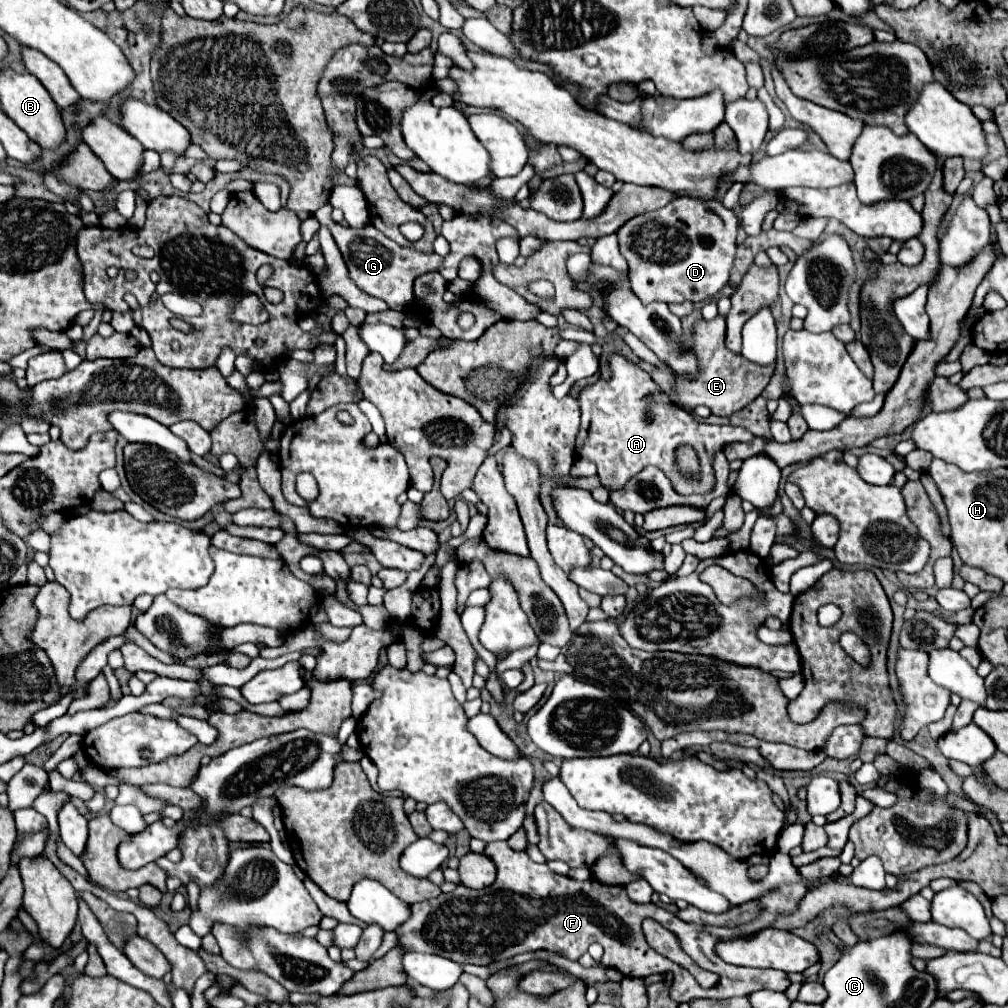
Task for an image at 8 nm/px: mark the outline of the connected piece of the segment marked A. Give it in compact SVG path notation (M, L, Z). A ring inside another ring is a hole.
M615 353L609 359L609 365L611 365L611 379L609 381L599 379L595 385L585 387L581 391L581 395L579 395L581 429L579 429L577 439L575 439L575 451L577 451L577 457L587 457L589 461L593 461L597 465L597 471L599 471L597 475L601 479L601 483L605 487L609 487L611 491L621 489L627 483L627 479L637 475L647 465L655 465L655 467L663 469L667 473L667 477L675 485L691 485L691 489L711 489L711 485L713 485L713 467L711 467L713 453L717 449L725 447L725 445L753 439L751 431L747 431L745 427L707 425L707 423L695 421L695 417L689 411L685 411L685 409L677 407L675 403L671 403L667 393L663 393L659 389L659 385L637 363L629 361L621 353ZM681 445L689 445L689 447L695 449L695 453L699 457L699 465L701 465L699 479L685 479L685 475L675 465L675 451Z

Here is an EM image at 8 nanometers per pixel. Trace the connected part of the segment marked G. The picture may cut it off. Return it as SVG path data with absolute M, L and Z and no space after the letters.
M323 205L315 217L319 219L321 225L327 225L337 241L337 247L345 259L345 265L349 269L349 277L351 281L355 281L355 285L373 295L383 299L385 303L389 303L391 309L395 311L409 311L413 309L413 283L419 275L425 275L429 271L435 271L443 257L435 255L435 253L419 253L417 249L407 249L397 245L395 241L391 241L389 237L385 237L379 229L375 229L373 225L361 227L361 229L353 229L349 225L341 225L335 223L331 219L331 205Z

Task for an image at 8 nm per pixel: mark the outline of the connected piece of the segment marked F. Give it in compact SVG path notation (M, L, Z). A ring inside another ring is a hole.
M507 841L487 843L483 855L495 861L495 883L479 891L457 885L453 893L441 893L435 899L411 905L411 917L407 919L407 923L395 929L395 935L399 939L397 945L403 949L403 953L435 953L461 965L489 965L493 961L511 959L525 951L545 949L577 961L591 943L599 943L605 949L601 963L617 969L625 977L673 973L671 999L675 999L677 1003L689 1003L693 999L719 1001L737 995L749 995L759 989L785 991L791 985L789 975L779 973L777 969L745 969L727 965L713 951L713 947L723 939L713 935L715 927L683 923L677 915L653 903L633 903L627 897L625 887L603 885L597 883L597 879L575 881L563 875L555 875L547 865L531 861L525 851L513 851ZM645 917L665 923L665 929L681 939L681 949L689 957L693 957L693 961L701 969L717 973L719 981L725 983L725 989L717 989L717 985L715 989L703 989L687 969L653 951L641 931L641 923Z

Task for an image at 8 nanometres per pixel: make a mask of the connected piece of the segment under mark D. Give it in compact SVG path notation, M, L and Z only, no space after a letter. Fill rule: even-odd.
M679 197L679 199L673 199L669 205L653 211L653 213L645 213L645 215L637 215L633 217L631 221L627 221L627 225L623 225L623 229L617 231L619 235L619 243L621 243L621 253L627 257L627 263L631 267L631 287L633 291L637 293L637 297L643 301L643 303L651 303L651 301L665 301L665 303L681 303L681 301L705 301L705 299L711 299L727 281L729 281L729 271L731 271L731 265L733 265L733 259L735 259L735 249L737 249L737 229L739 229L739 219L737 215L723 207L721 201L713 199L713 201L697 201L697 199L689 199L689 197Z

